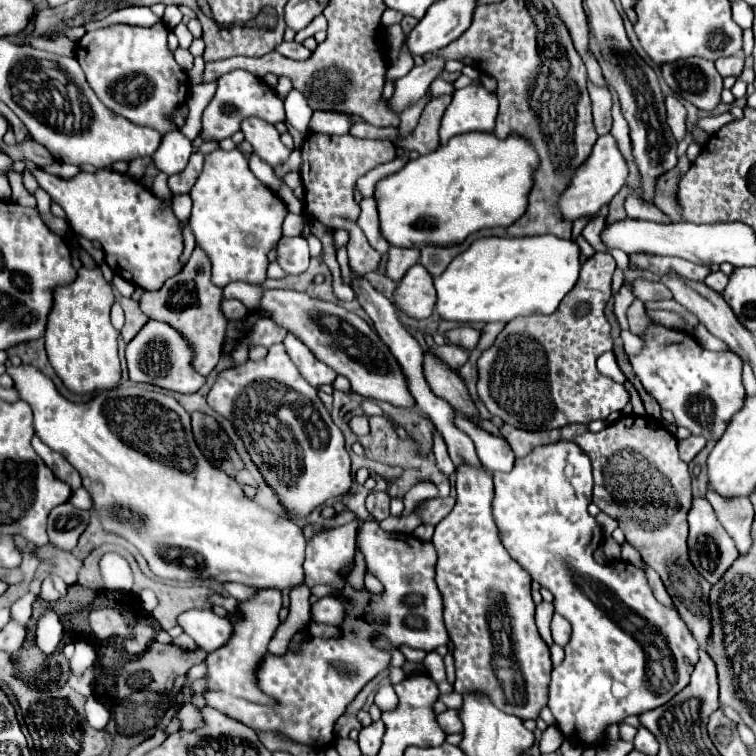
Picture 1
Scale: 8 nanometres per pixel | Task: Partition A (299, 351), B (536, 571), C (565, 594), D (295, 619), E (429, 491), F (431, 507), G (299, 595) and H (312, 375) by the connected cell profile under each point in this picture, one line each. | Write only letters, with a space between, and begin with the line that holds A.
A H
B C
D G
E
F

